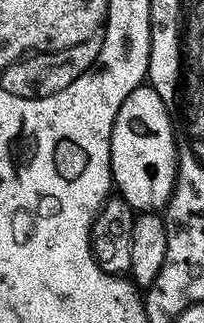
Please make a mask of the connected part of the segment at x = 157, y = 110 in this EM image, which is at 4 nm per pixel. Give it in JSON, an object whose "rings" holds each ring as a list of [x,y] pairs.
{"rings":[[[143,83],[119,107],[119,115],[113,120],[111,131],[111,167],[116,192],[134,211],[152,213],[164,210],[177,180],[177,138],[173,136],[173,120],[169,117],[163,99],[154,91],[153,86]]]}

